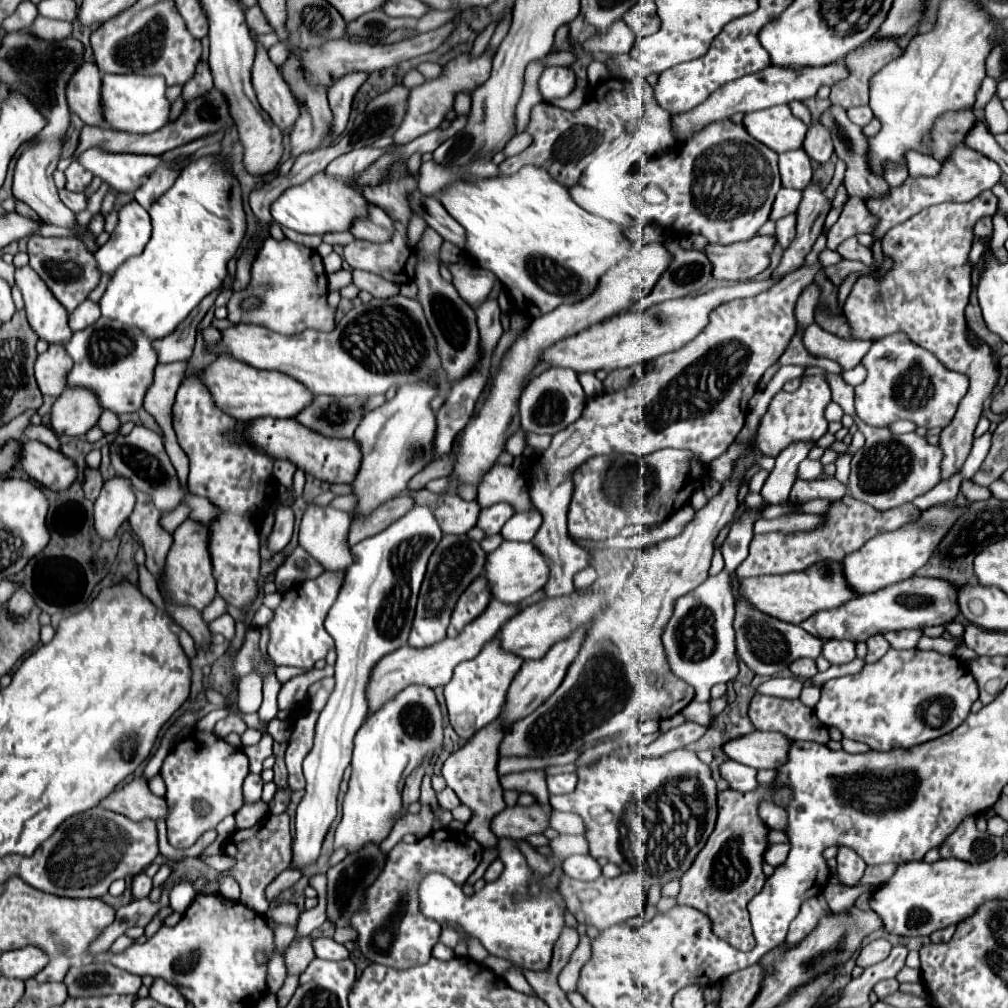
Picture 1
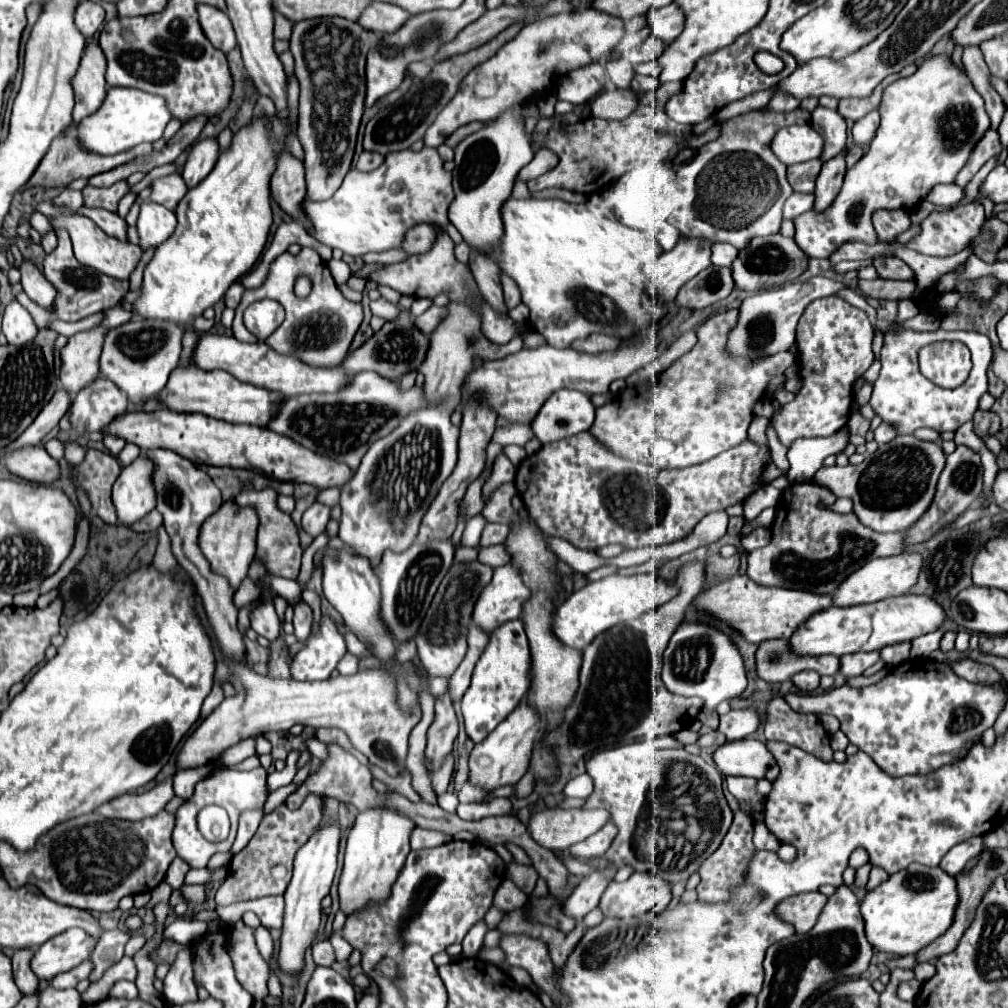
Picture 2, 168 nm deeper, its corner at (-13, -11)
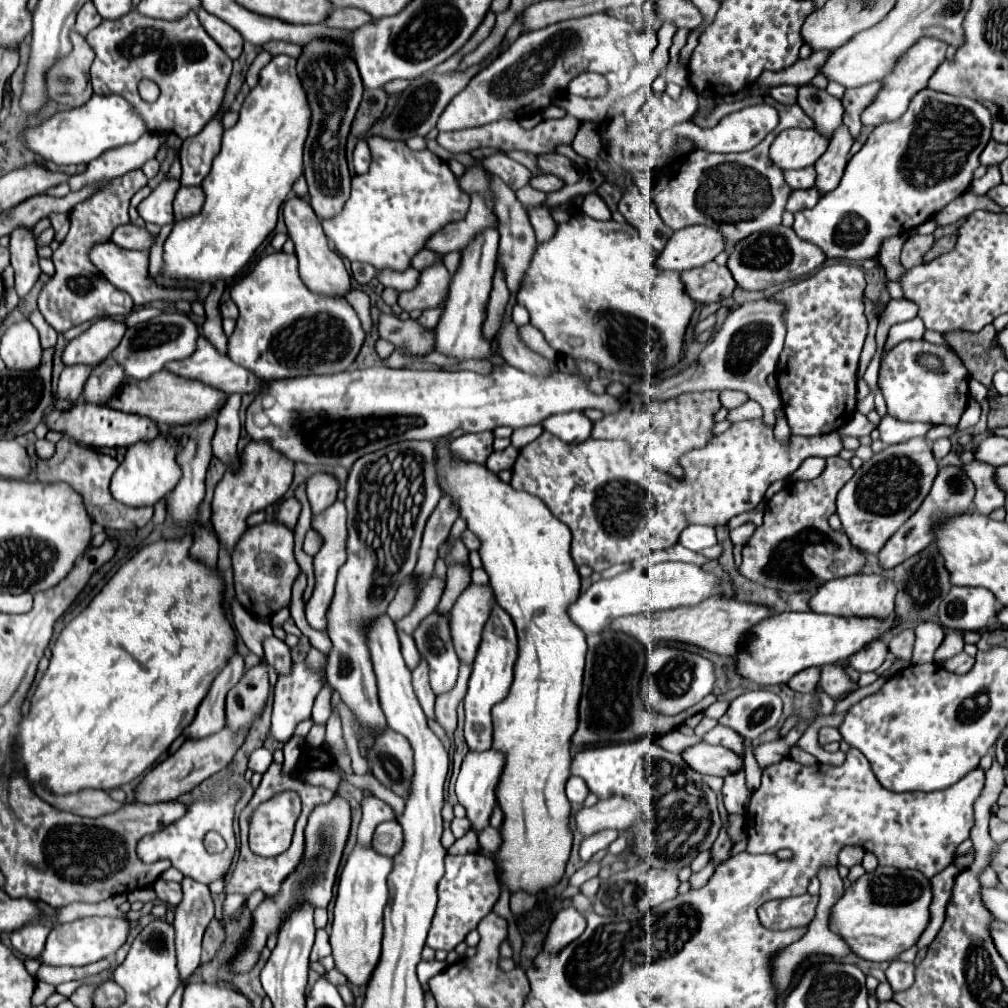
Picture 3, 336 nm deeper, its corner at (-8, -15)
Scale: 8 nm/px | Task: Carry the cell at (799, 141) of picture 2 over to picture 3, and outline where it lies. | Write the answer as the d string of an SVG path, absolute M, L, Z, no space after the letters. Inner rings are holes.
M789 128L775 138L769 156L781 170L799 170L813 166L815 160L827 150L827 144L829 138L817 130Z

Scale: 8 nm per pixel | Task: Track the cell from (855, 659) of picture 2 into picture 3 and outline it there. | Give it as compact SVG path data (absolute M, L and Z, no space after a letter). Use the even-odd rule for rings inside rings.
M873 640L869 642L869 646L865 646L861 652L853 654L849 658L849 664L857 670L857 672L873 672L877 670L885 658L889 654L889 648L887 648L887 642L883 640Z

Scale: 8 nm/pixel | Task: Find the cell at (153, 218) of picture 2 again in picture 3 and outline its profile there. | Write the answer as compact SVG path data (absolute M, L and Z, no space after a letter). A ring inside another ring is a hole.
M163 178L159 186L137 206L139 216L145 222L155 222L159 226L173 222L173 196L177 194L177 188L181 188L179 180L175 178Z

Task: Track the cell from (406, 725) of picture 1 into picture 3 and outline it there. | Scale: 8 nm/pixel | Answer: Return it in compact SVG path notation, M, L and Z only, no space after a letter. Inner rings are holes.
M371 846L355 850L349 854L347 864L339 878L339 892L335 902L335 918L331 930L331 948L335 968L345 974L347 982L353 986L369 984L369 972L381 956L381 936L383 936L383 910L389 898L387 876L393 868L393 858L377 854Z

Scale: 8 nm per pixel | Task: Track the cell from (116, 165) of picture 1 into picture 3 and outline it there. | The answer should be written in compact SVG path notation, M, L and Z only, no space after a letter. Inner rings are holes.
M181 186L175 196L175 202L173 202L175 220L185 220L189 216L195 216L197 212L201 212L203 202L205 202L205 194L201 188Z

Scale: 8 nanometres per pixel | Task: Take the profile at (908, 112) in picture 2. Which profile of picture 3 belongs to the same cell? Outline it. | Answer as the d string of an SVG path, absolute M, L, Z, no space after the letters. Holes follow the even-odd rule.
M929 88L917 92L899 120L879 124L873 130L867 144L847 162L839 186L823 194L813 208L795 214L793 230L799 238L817 244L827 258L857 262L873 258L885 238L911 232L941 212L949 200L955 200L969 190L973 172L981 164L979 156L991 140L991 126L991 112L975 100L933 92Z

